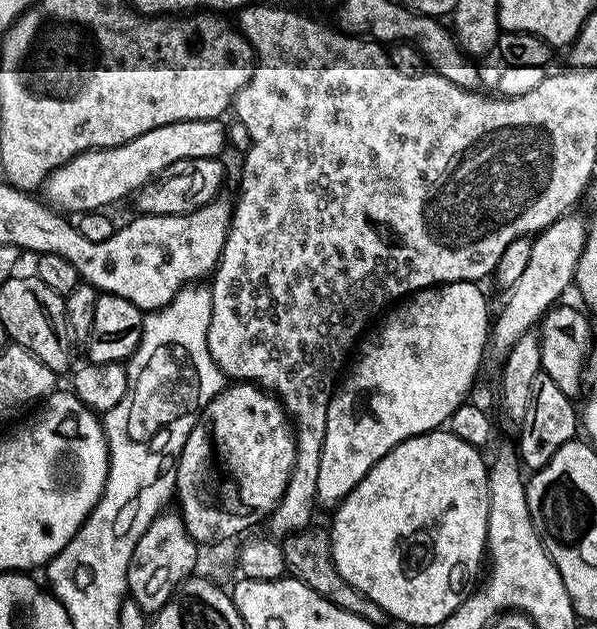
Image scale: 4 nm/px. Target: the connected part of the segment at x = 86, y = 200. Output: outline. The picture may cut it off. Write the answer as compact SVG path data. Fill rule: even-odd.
M220 120L180 121L155 127L139 139L106 149L89 149L55 170L45 181L43 197L52 208L65 215L108 210L116 201L132 198L152 177L158 177L179 159L220 158L227 149L227 129ZM45 193L45 194L44 194Z

